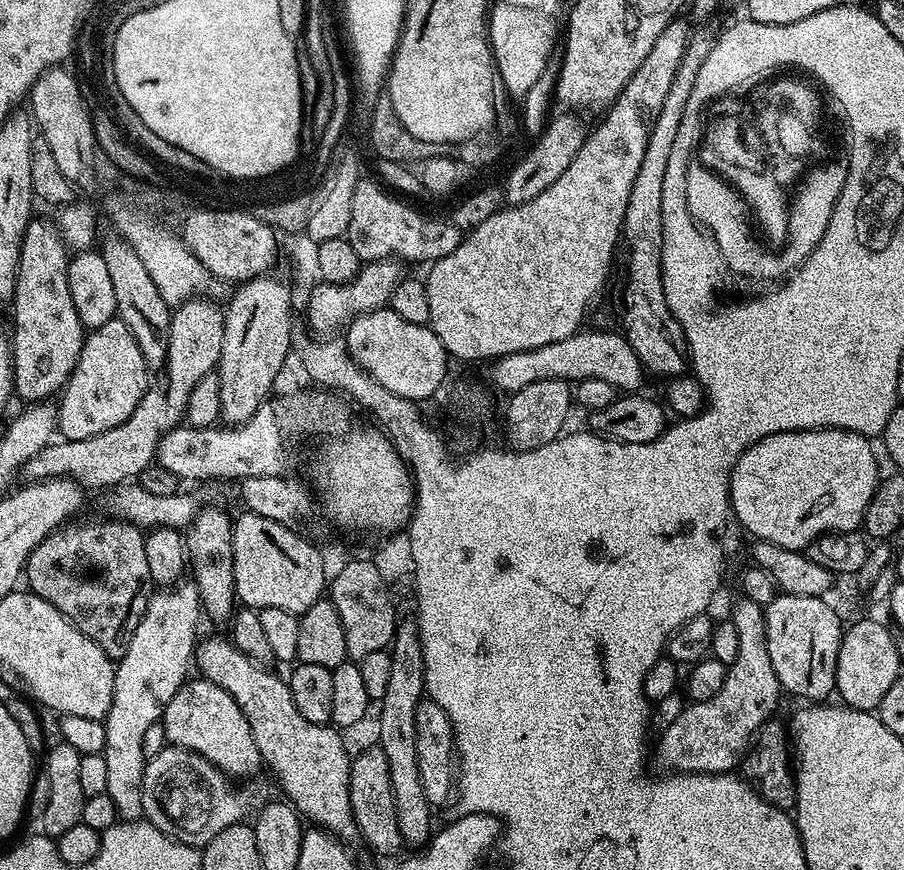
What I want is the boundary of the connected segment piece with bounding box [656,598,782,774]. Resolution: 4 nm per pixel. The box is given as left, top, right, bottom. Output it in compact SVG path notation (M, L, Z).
M747 598L732 608L731 622L738 630L738 656L729 667L726 682L722 682L722 690L714 694L714 698L706 698L706 702L692 702L684 707L682 714L668 728L659 733L660 741L656 744L656 760L662 767L668 768L672 774L687 774L689 772L707 772L709 774L728 774L732 768L743 761L755 735L773 719L772 711L782 697L782 689L774 674L774 666L770 666L770 654L766 650L766 622L764 608Z

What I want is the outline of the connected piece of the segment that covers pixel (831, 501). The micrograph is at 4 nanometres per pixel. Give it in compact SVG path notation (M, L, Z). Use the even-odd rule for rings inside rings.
M811 428L805 432L779 432L773 436L762 438L756 444L751 444L745 452L736 460L732 468L732 475L728 482L728 499L730 512L736 520L756 540L774 542L774 546L782 546L786 550L799 552L807 549L808 544L814 538L818 538L823 532L854 532L864 523L864 511L870 502L870 498L876 492L876 485L881 479L882 472L876 469L876 452L872 449L873 441L866 436L859 436L856 432L847 432L845 428Z

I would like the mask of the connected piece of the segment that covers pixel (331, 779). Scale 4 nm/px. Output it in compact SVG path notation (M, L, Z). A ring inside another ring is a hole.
M212 636L209 640L201 639L196 645L194 657L195 667L200 667L199 675L203 679L214 682L238 702L238 710L246 714L246 722L250 722L250 734L254 734L254 746L258 746L263 767L269 768L276 775L280 788L285 792L287 803L291 804L305 821L313 820L317 829L331 832L341 841L356 840L358 833L354 814L350 806L350 770L352 761L350 751L344 745L344 740L335 727L327 724L306 722L302 714L298 714L298 706L294 706L294 698L288 689L288 681L283 675L275 676L271 667L258 664L241 652L231 639Z

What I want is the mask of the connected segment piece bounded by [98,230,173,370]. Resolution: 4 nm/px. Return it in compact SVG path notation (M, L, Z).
M112 230L104 240L104 245L99 245L102 258L106 258L106 267L114 285L114 302L116 315L119 320L126 322L130 334L134 334L134 342L142 350L142 356L149 370L163 369L168 353L168 335L173 309L158 294L158 286L150 279L142 258L138 258L138 250L130 246L130 242L119 232Z

